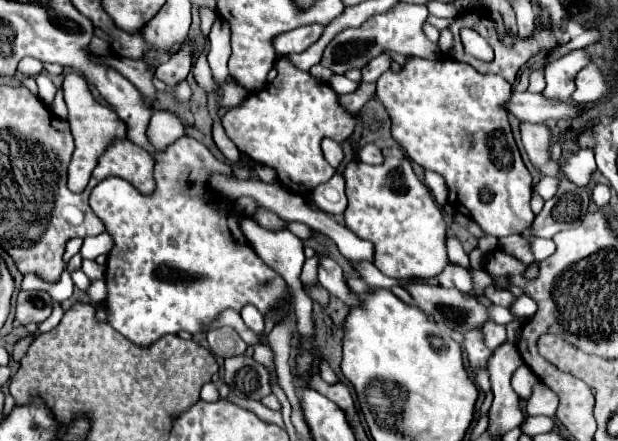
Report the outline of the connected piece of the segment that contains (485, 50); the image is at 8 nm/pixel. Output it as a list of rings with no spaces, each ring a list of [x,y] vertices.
[[[461,30],[461,40],[463,40],[463,50],[471,58],[477,58],[483,62],[493,60],[493,48],[475,30]]]

